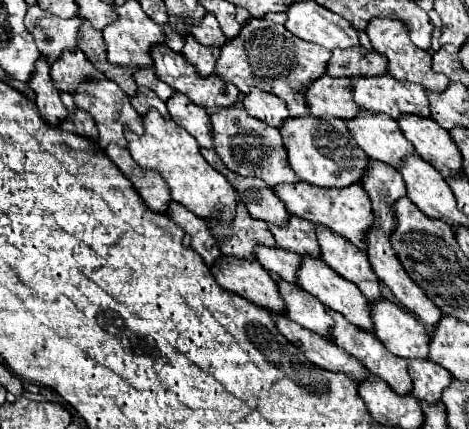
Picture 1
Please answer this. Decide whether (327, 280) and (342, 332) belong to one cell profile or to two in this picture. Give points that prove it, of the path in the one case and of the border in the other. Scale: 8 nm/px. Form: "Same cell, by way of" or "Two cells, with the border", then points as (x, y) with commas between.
Two cells, with the border (325, 306), (338, 311), (348, 322), (354, 323), (357, 327), (367, 331), (372, 330)

